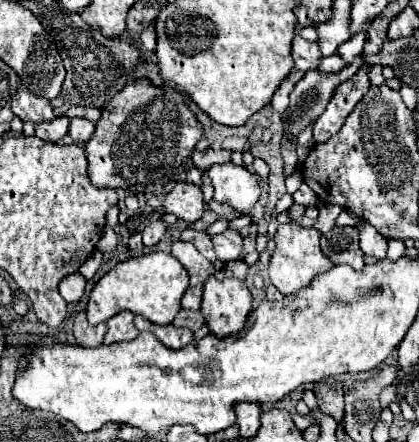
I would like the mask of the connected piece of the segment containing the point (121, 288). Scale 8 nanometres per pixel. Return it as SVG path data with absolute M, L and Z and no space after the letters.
M151 252L141 256L131 256L109 270L91 290L87 304L89 324L107 322L113 314L121 310L131 310L137 316L151 320L153 324L171 324L181 310L181 296L189 286L187 270L169 252Z

